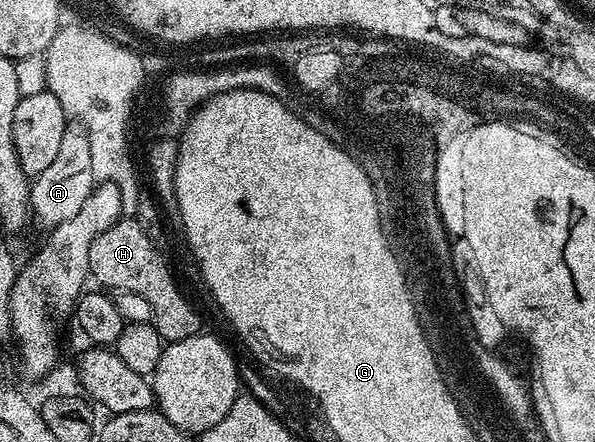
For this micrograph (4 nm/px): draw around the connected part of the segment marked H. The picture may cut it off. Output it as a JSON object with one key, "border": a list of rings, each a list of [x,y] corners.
{"border":[[[120,219],[111,228],[99,232],[88,250],[90,276],[98,279],[103,289],[121,290],[140,294],[152,306],[153,326],[162,335],[163,341],[183,340],[203,331],[202,320],[180,285],[174,281],[166,260],[159,249],[148,240],[147,235],[129,219]]]}

